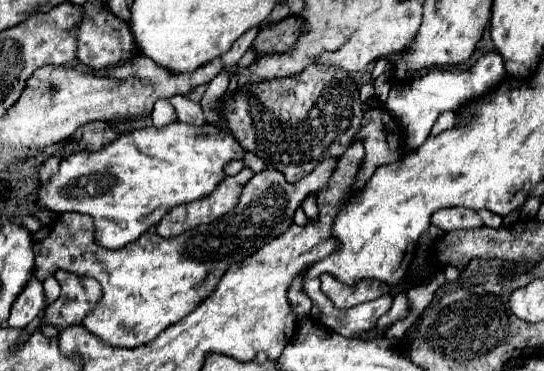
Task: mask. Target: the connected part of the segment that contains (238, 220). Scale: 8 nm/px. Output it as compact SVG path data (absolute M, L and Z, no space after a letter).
M323 160L309 176L293 184L277 170L261 170L243 188L233 212L219 220L167 240L145 232L121 250L107 250L95 244L93 220L89 220L89 216L73 212L61 214L51 226L51 234L34 243L35 276L43 282L57 270L67 270L97 278L103 296L81 324L109 346L137 348L155 340L169 324L193 312L195 306L215 290L219 278L231 264L245 260L245 256L251 256L263 244L287 232L303 200L327 188L335 164L337 160Z

